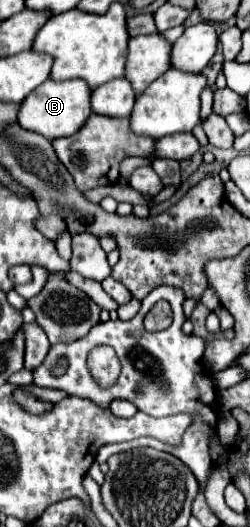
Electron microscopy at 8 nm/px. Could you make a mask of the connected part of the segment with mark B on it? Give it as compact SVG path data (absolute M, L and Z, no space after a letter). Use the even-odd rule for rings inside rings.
M48 79L44 85L36 87L34 93L30 93L24 99L20 115L18 115L18 123L20 123L20 127L24 127L28 131L36 131L36 133L48 137L50 141L58 139L58 137L70 137L92 115L90 95L92 95L92 89L88 89L86 81L80 81L80 79L52 81L52 79Z

